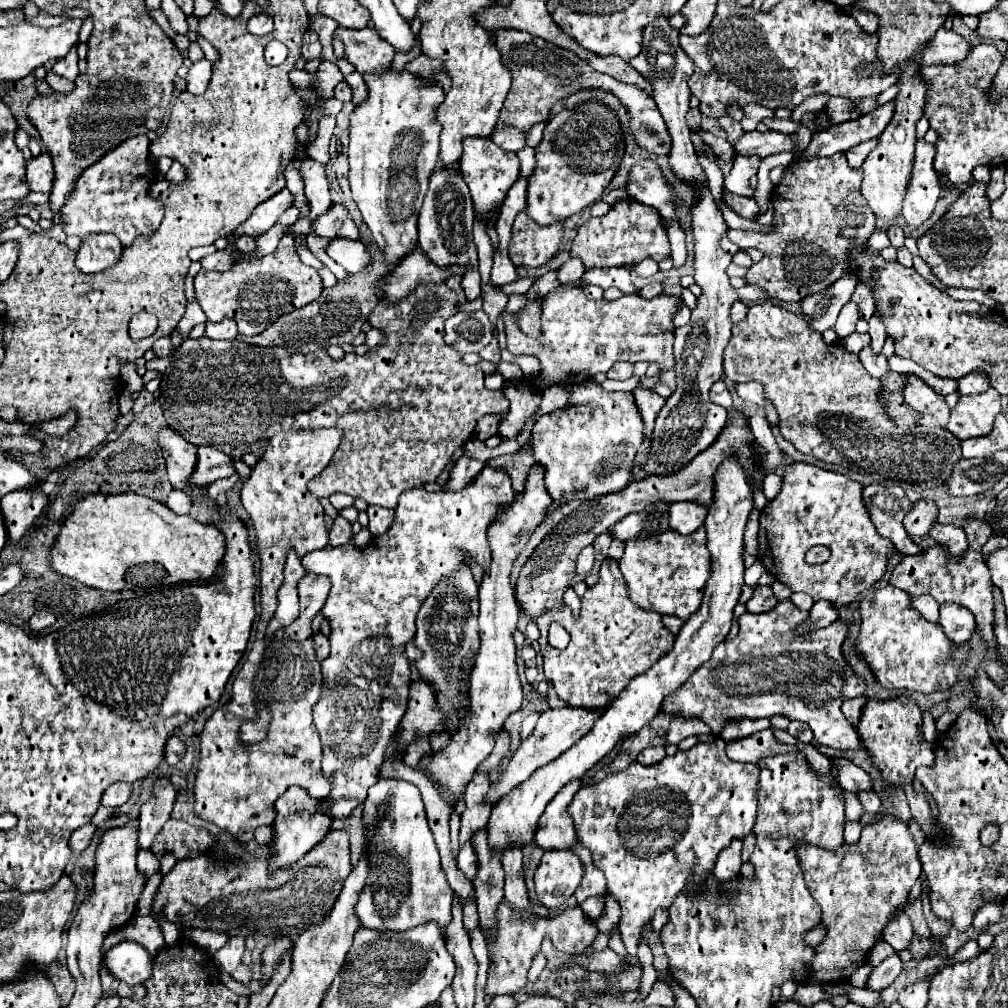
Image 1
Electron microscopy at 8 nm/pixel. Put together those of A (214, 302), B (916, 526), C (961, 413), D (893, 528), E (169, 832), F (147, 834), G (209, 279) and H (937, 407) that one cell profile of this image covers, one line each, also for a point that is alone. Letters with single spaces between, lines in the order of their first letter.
A G
B
C
D
E
F
H

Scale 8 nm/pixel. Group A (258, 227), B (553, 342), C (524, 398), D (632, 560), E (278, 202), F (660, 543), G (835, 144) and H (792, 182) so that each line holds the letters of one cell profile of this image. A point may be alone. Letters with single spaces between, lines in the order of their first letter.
A E
B C
D F
G
H

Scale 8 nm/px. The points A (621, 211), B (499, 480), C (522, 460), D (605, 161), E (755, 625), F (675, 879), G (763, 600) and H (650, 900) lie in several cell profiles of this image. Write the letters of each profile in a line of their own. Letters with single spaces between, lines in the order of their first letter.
A
B
C
D
E
F H
G

